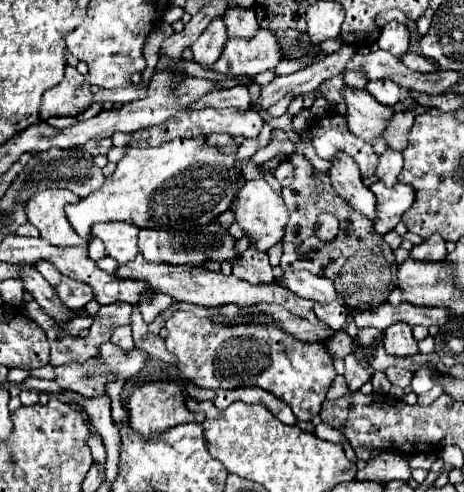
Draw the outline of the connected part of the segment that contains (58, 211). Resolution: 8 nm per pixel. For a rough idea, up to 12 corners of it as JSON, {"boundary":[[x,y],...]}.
{"boundary":[[45,189],[27,203],[27,219],[57,247],[87,247],[63,207],[79,197]]}

